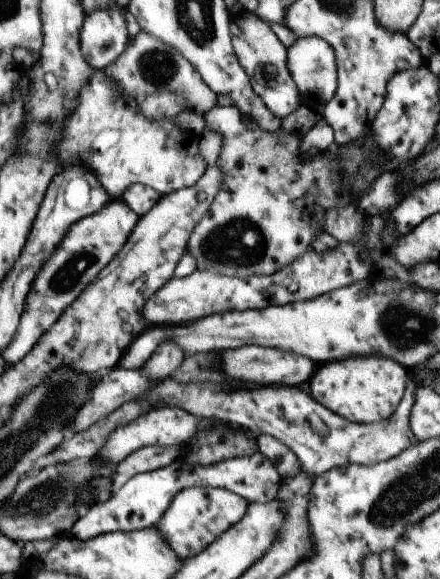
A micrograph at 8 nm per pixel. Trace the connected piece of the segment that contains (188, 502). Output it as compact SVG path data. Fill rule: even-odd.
M186 487L172 497L168 509L162 513L154 527L164 543L182 560L200 553L230 525L240 521L240 517L246 513L247 505L242 497L223 488Z

